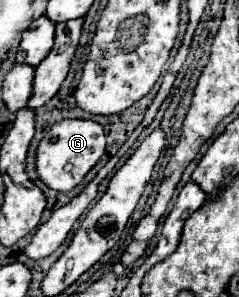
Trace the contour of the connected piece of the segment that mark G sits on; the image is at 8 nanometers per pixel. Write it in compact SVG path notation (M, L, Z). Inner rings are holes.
M64 119L60 123L54 123L52 129L44 135L44 139L38 145L36 151L36 167L40 179L56 191L70 191L74 189L84 175L98 163L98 159L106 151L106 135L104 129L90 119ZM66 165L72 165L68 171Z

